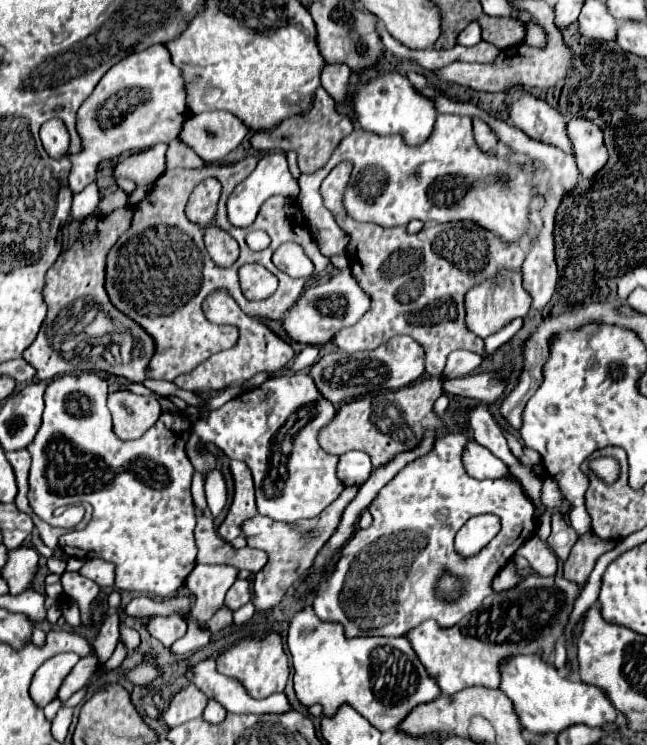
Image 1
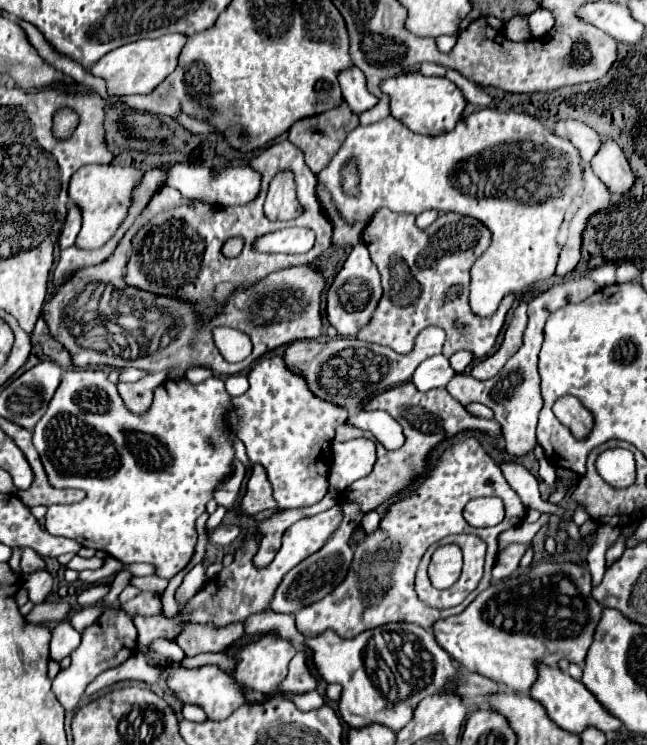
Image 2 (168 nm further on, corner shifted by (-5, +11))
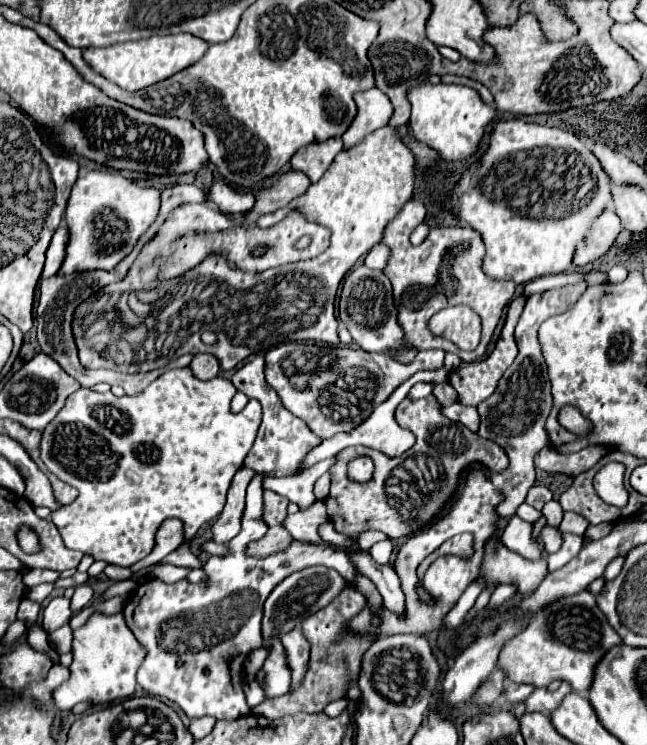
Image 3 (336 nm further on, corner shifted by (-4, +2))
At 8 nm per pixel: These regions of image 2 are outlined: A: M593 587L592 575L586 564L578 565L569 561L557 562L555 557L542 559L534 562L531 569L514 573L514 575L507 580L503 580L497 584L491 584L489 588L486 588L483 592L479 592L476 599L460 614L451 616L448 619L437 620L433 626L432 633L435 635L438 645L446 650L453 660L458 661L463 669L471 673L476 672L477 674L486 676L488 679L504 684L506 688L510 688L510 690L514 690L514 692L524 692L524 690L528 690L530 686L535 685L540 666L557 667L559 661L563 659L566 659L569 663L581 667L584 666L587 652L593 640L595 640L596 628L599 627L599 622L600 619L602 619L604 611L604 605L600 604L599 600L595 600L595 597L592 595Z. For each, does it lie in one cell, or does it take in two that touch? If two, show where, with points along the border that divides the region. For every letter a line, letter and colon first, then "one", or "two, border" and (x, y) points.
A: one

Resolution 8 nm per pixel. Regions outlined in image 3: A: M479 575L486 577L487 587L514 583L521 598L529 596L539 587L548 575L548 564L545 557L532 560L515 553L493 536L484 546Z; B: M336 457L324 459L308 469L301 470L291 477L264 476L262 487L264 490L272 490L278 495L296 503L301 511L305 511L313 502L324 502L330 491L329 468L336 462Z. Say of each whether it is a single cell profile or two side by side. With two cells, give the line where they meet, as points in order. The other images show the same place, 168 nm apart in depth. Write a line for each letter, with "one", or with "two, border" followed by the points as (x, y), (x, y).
A: one
B: two, border (327, 472), (325, 471), (321, 474), (313, 484), (313, 496), (316, 500)

